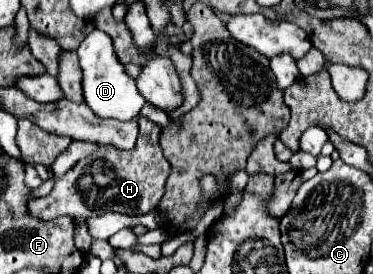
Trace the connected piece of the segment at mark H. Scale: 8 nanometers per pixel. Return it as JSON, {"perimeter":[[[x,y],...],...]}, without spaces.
{"perimeter":[[[138,116],[138,140],[132,150],[120,150],[116,146],[96,144],[96,152],[70,168],[64,176],[54,182],[54,188],[48,196],[30,200],[30,214],[42,220],[50,220],[56,216],[72,216],[74,220],[86,222],[92,216],[100,216],[102,212],[120,212],[120,214],[146,214],[154,210],[164,194],[166,178],[170,176],[170,162],[164,158],[160,150],[160,132],[162,128],[148,120],[146,116]]]}

